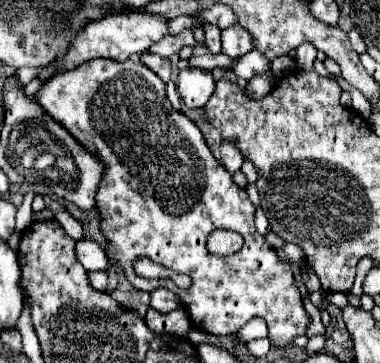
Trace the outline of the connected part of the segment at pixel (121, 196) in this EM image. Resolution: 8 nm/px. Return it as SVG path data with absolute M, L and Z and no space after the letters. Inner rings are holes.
M89 60L73 70L63 70L63 72L57 72L55 76L51 76L47 82L41 84L41 88L37 90L37 94L33 96L33 100L53 118L57 120L63 128L67 128L81 144L85 144L95 156L103 158L105 162L105 174L103 175L103 180L99 185L99 190L97 190L96 202L97 202L97 212L101 218L101 231L103 235L109 240L109 247L106 250L109 261L119 264L125 272L125 276L129 278L129 282L137 288L137 290L145 290L145 292L153 292L157 288L167 288L171 292L175 292L183 306L187 308L187 314L191 314L191 320L195 326L199 326L201 330L209 332L209 334L235 334L239 332L251 318L263 318L267 322L267 328L269 328L269 340L273 346L287 346L295 336L301 336L305 334L305 328L309 324L309 316L301 304L301 294L299 294L299 288L297 288L297 282L293 278L293 272L289 268L287 262L281 260L281 256L277 254L277 250L273 250L267 240L255 230L255 212L257 212L257 206L249 200L247 192L239 186L235 186L235 182L231 180L231 174L217 162L217 158L211 154L207 142L203 140L203 134L201 130L197 128L197 124L187 118L185 114L177 112L171 102L167 100L167 92L165 92L165 82L153 72L149 70L143 62L139 60L125 60L125 62L115 62L115 60ZM215 228L227 228L227 230L235 230L243 236L243 248L239 252L235 252L233 256L227 256L227 258L219 258L219 256L213 256L207 252L205 248L205 242L207 242L207 236L215 230ZM141 256L147 256L149 260L153 260L155 264L161 264L165 268L171 268L175 272L181 272L181 274L187 274L191 276L193 284L189 286L189 290L181 290L173 280L169 278L141 278L135 268L133 268L133 262Z

